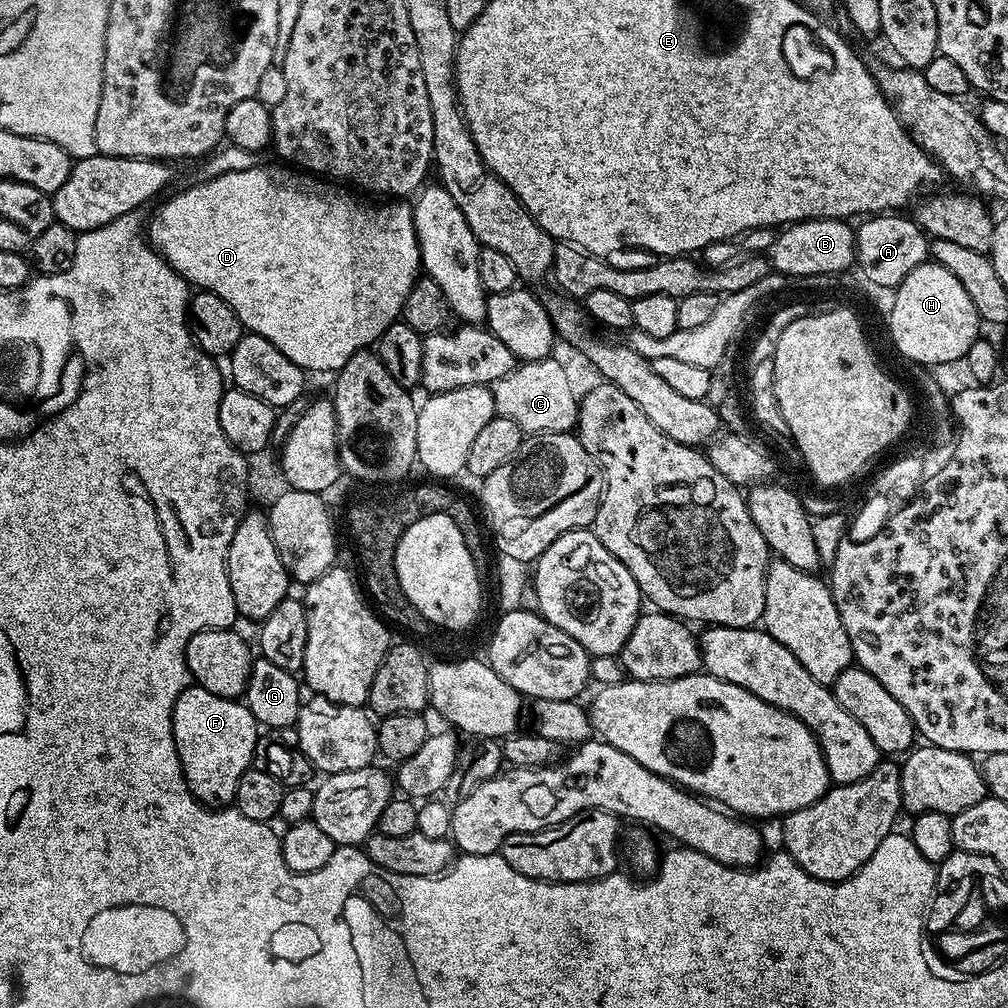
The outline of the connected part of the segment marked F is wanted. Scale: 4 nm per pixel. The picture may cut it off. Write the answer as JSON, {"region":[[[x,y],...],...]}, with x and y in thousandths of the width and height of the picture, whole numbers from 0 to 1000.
{"region":[[[197,681],[182,683],[175,690],[173,704],[171,705],[171,727],[179,753],[179,763],[187,777],[187,785],[198,795],[199,798],[208,802],[220,802],[229,799],[234,793],[236,784],[236,772],[244,763],[251,761],[250,749],[255,749],[254,725],[256,719],[252,708],[248,708],[246,699],[237,693],[229,694],[220,692],[216,688],[208,688],[208,685]]]}

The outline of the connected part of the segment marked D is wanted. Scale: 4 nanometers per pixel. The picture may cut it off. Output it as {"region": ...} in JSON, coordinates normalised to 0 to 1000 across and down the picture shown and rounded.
{"region":[[[255,165],[199,178],[197,180],[199,183],[194,183],[191,187],[187,187],[184,190],[169,195],[156,208],[155,215],[148,222],[146,219],[145,230],[155,249],[163,255],[164,260],[183,279],[190,284],[195,282],[193,284],[195,287],[216,292],[216,296],[220,296],[220,300],[224,300],[224,304],[228,304],[228,308],[232,308],[232,312],[236,312],[238,322],[249,332],[264,335],[264,339],[276,343],[276,347],[280,347],[280,351],[284,351],[284,355],[288,355],[288,359],[301,365],[303,370],[326,369],[326,371],[332,371],[339,363],[343,363],[343,359],[347,359],[347,355],[352,349],[362,348],[366,343],[372,342],[381,328],[398,316],[403,292],[407,292],[409,283],[413,281],[415,271],[419,266],[417,245],[411,228],[409,202],[405,200],[381,200],[381,203],[360,202],[359,199],[352,198],[348,194],[348,192],[350,193],[348,189],[337,185],[330,185],[324,178],[301,169],[291,170],[286,165],[278,166],[282,167]]]}

